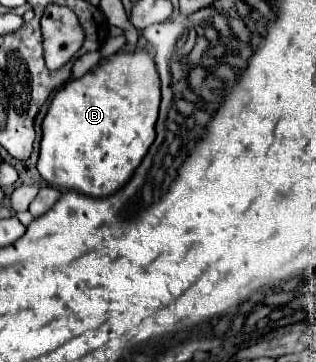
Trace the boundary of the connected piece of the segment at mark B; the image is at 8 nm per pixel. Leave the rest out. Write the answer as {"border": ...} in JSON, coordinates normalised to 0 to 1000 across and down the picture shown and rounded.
{"border":[[[383,141],[339,163],[320,163],[307,185],[313,191],[282,196],[256,218],[218,224],[161,273],[130,345],[136,378],[117,467],[130,489],[180,522],[231,522],[288,544],[339,544],[408,500],[408,489],[472,417],[478,395],[491,390],[509,229],[491,163],[472,141]]]}

